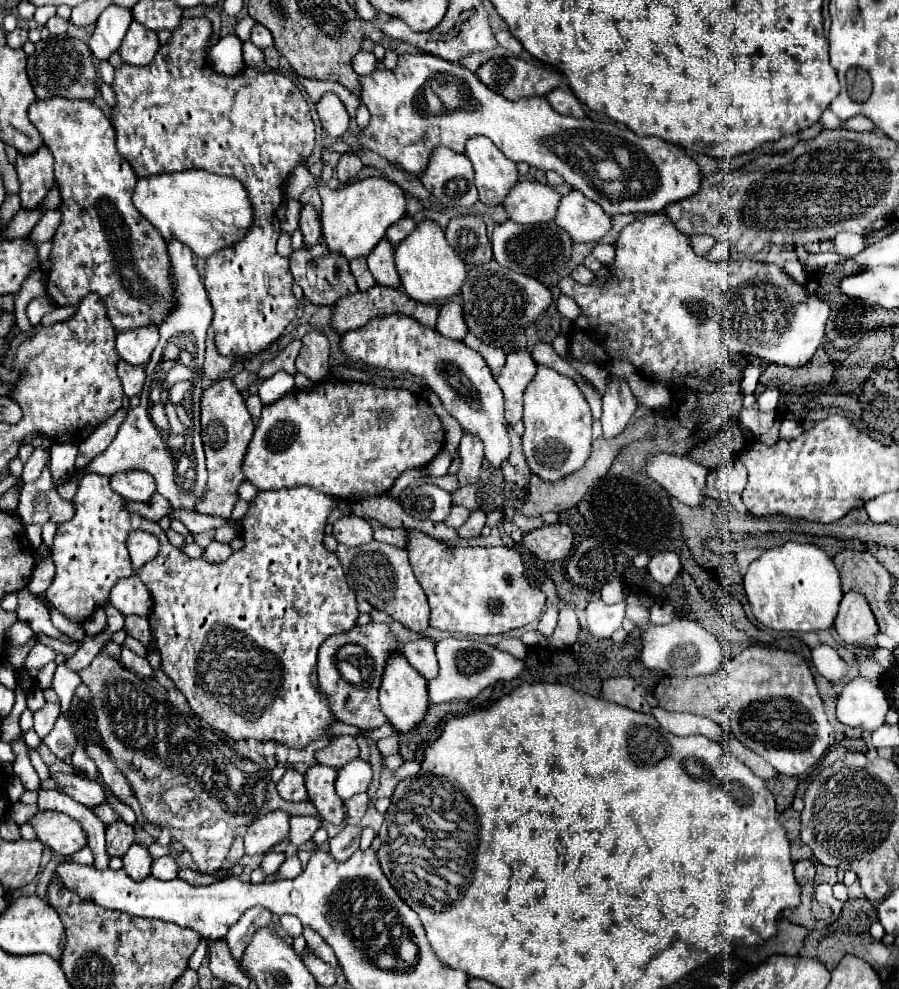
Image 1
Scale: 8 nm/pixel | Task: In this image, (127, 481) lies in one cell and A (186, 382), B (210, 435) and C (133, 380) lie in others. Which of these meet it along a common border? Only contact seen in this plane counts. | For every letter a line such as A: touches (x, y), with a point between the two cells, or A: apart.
A: touches (138, 469)
B: apart
C: apart

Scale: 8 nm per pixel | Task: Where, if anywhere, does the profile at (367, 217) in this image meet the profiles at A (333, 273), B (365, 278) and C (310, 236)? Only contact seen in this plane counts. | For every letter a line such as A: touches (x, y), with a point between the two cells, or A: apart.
A: touches (334, 252)
B: touches (357, 257)
C: touches (320, 223)

